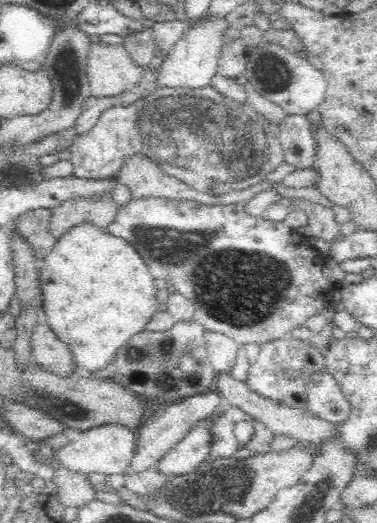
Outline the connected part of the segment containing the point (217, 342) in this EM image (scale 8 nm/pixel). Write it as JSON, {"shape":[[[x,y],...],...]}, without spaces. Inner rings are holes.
{"shape":[[[206,332],[205,346],[213,371],[229,374],[236,365],[239,345],[222,333]]]}

